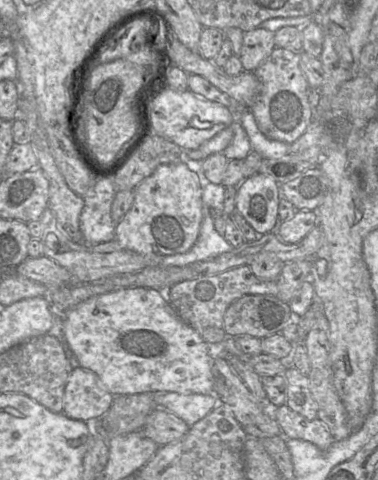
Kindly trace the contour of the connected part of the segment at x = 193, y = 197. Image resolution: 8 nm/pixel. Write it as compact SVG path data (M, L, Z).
M193 164L159 165L133 191L133 204L115 228L115 239L122 247L140 254L169 256L185 253L195 244L203 218L203 190Z

